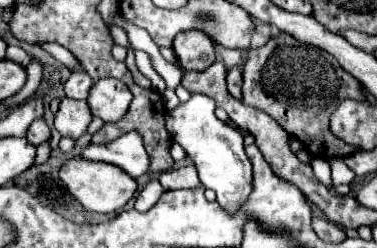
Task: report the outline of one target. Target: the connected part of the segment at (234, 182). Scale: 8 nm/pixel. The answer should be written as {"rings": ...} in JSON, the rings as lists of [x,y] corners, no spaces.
{"rings":[[[191,94],[187,102],[168,111],[165,126],[171,138],[193,160],[201,184],[217,194],[217,202],[227,212],[235,212],[249,198],[251,192],[251,162],[245,154],[241,130],[221,122],[215,116],[215,100],[205,94]]]}

